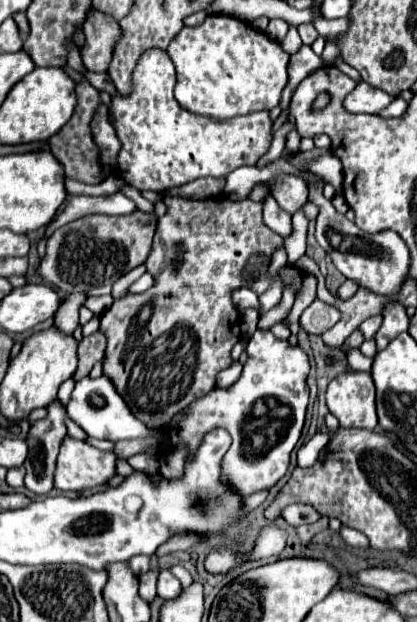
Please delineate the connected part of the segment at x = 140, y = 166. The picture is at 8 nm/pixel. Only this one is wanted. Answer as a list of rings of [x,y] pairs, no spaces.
[[[164,50],[144,52],[132,80],[132,94],[128,98],[116,94],[112,110],[116,134],[122,142],[118,172],[134,188],[162,192],[202,176],[224,178],[240,166],[254,166],[270,150],[274,122],[266,110],[222,122],[184,110],[174,98],[176,70]]]

